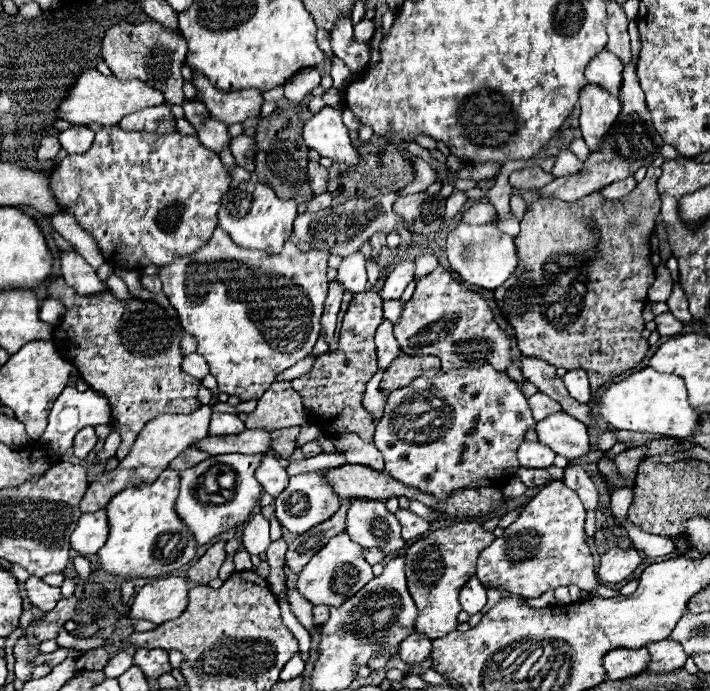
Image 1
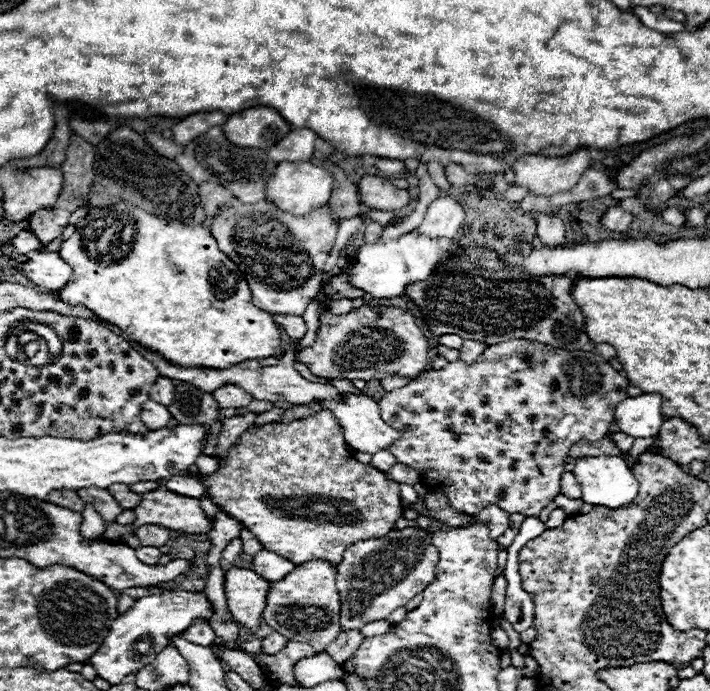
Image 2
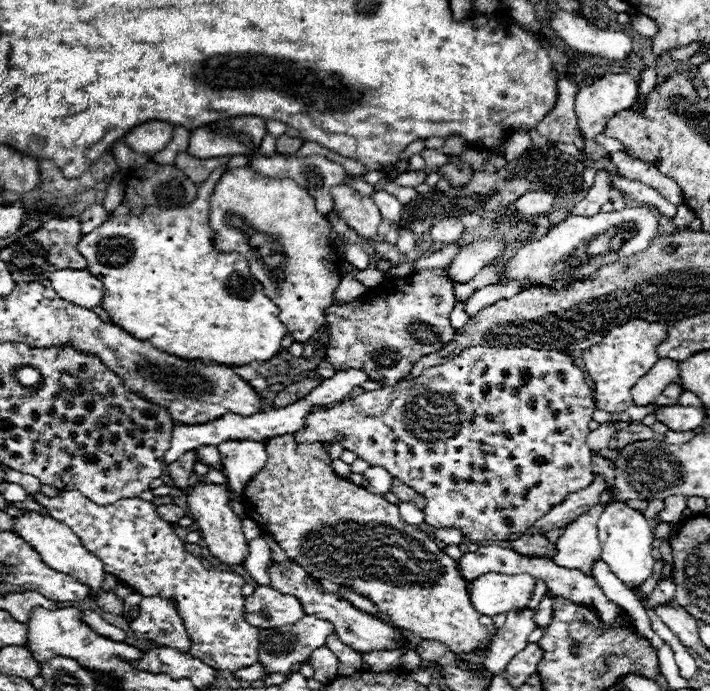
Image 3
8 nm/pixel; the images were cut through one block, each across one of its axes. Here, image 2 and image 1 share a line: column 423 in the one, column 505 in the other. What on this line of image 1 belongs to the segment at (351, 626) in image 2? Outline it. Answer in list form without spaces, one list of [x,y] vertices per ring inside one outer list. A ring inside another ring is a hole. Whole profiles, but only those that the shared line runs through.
[[[558,480],[550,482],[526,504],[520,518],[514,520],[500,538],[496,538],[486,550],[480,552],[476,568],[478,580],[490,590],[498,588],[522,598],[538,598],[548,590],[570,584],[576,584],[578,588],[592,592],[598,580],[594,576],[594,558],[584,540],[584,522],[586,522],[586,510],[582,502],[578,502],[578,496],[570,488],[566,488],[564,482]]]

